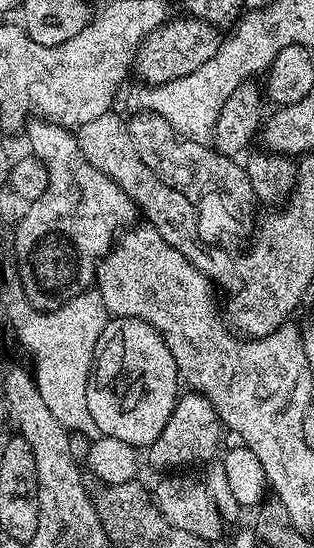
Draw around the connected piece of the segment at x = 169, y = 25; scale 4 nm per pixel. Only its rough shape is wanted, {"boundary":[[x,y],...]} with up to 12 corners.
{"boundary":[[167,19],[142,40],[143,85],[200,70],[220,46],[202,20]]}

